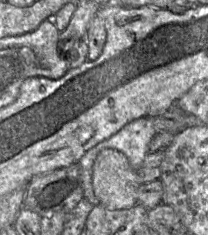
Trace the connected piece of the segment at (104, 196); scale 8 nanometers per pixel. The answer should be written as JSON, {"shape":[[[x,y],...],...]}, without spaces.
{"shape":[[[117,149],[99,152],[93,165],[92,182],[98,203],[110,210],[129,209],[138,204],[137,190],[141,185],[138,173]]]}

